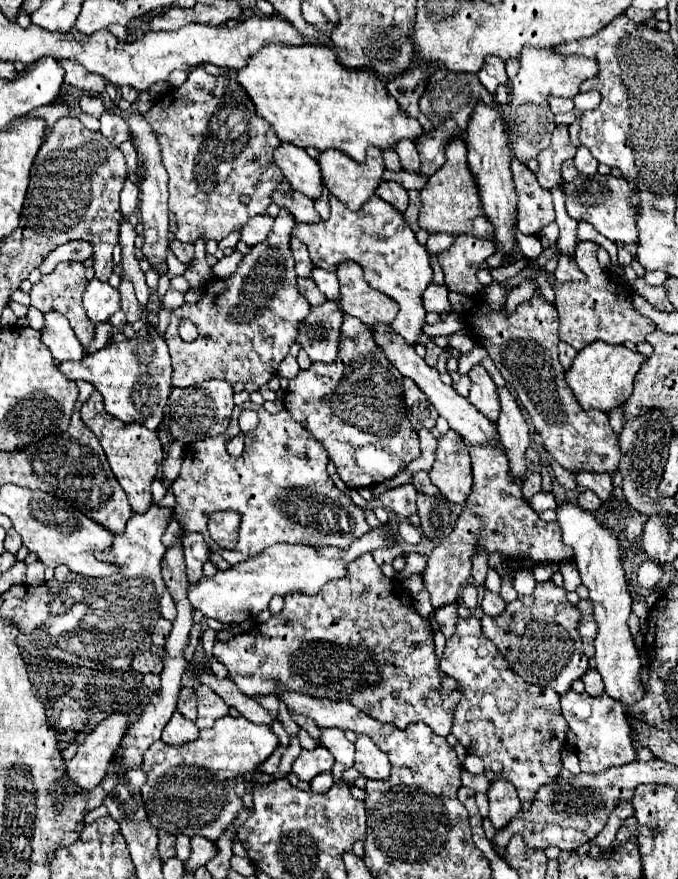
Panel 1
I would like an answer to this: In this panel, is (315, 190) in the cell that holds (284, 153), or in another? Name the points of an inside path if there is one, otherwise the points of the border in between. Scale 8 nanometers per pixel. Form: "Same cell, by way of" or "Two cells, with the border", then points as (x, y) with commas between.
Same cell, by way of (304, 166)

